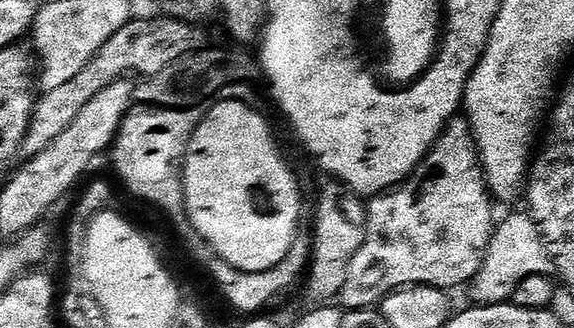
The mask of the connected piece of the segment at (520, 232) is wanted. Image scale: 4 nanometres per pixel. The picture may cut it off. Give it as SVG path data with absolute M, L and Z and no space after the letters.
M529 214L512 215L502 220L495 228L493 239L485 255L481 271L470 284L473 302L480 305L501 305L509 302L520 283L532 275L555 276L557 269L554 257L547 251L542 233Z

